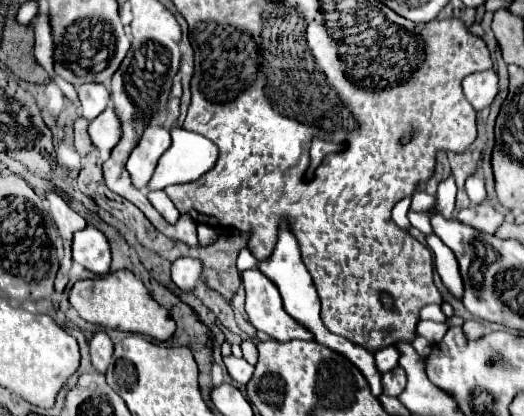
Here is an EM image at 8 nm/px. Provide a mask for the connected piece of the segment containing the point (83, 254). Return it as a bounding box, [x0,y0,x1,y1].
[73,226,111,274]

